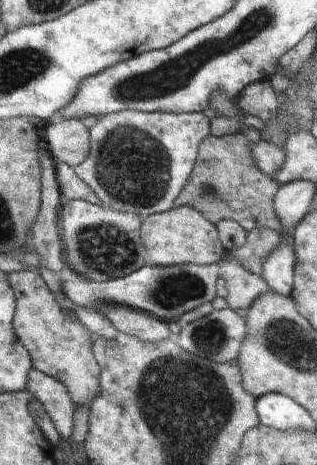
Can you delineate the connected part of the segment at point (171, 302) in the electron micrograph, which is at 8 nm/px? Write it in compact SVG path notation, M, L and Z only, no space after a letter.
M216 264L210 265L172 265L170 267L144 266L129 275L114 280L93 282L92 278L76 281L62 281L62 295L73 305L72 314L91 333L105 339L116 337L117 330L105 319L96 305L98 303L118 303L132 309L144 311L166 323L177 321L180 315L212 302L216 297L216 283L221 277Z

